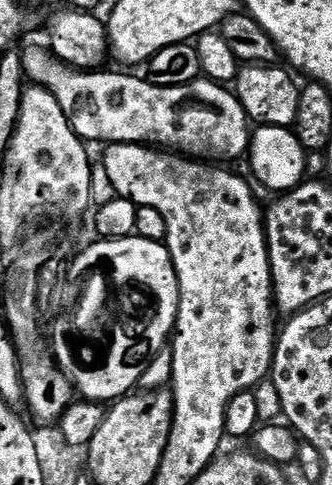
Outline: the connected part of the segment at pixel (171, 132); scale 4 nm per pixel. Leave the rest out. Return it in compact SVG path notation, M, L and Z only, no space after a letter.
M48 49L24 51L24 77L30 83L47 88L55 96L55 100L59 100L59 108L63 108L63 116L67 116L67 120L71 124L71 128L86 143L101 142L100 144L112 144L115 142L136 142L138 144L148 144L153 148L164 148L169 152L176 152L182 156L188 156L194 160L212 160L214 163L224 163L224 158L237 158L246 153L249 148L249 139L251 137L251 120L245 114L245 109L241 107L241 102L237 99L236 93L232 89L226 88L220 82L211 82L208 78L202 76L196 82L188 82L182 86L156 86L150 82L146 82L144 77L135 75L133 72L125 72L129 74L101 74L105 72L90 72L87 70L74 70L73 67L65 65L57 58L54 58Z

